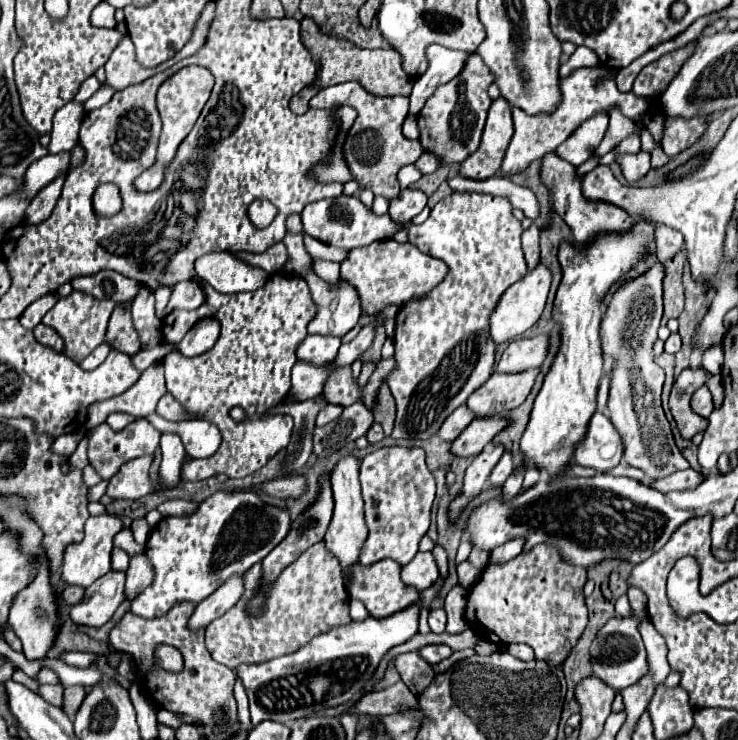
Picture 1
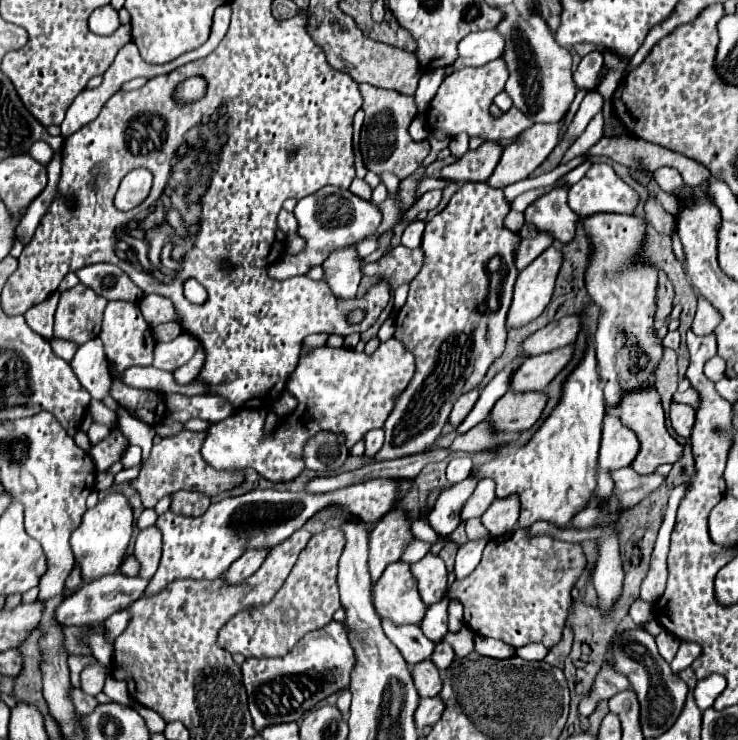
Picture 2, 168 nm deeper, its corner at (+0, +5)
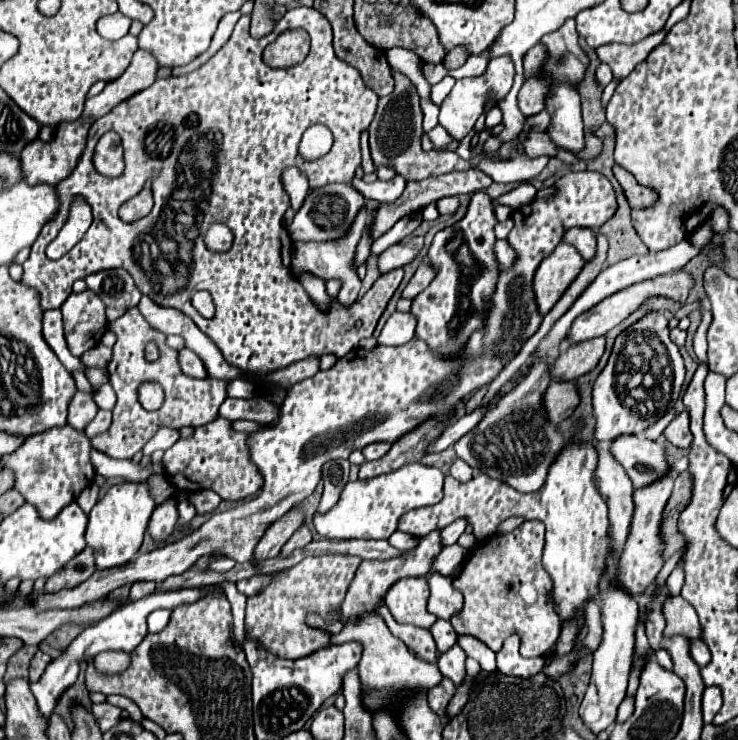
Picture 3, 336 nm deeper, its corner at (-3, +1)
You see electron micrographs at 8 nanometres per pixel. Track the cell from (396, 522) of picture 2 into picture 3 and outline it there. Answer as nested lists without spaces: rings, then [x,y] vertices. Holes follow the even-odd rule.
[[[378,602],[378,614],[384,618],[386,626],[390,628],[390,632],[402,640],[418,658],[426,660],[426,662],[436,662],[438,660],[438,650],[434,646],[434,638],[430,634],[430,630],[424,630],[424,628],[418,628],[418,626],[404,626],[404,624],[398,624],[390,610],[386,608],[384,602]]]

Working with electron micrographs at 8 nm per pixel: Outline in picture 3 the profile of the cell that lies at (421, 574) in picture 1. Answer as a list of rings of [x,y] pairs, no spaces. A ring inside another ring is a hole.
[[[432,572],[426,578],[430,586],[428,610],[444,620],[458,614],[462,610],[462,594],[452,586],[452,578],[442,576],[438,572]]]

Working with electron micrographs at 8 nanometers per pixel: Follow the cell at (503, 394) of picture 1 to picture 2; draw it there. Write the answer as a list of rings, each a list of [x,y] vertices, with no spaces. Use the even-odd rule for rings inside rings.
[[[563,346],[553,352],[531,356],[521,364],[511,382],[511,390],[545,390],[545,386],[571,362],[575,346]]]

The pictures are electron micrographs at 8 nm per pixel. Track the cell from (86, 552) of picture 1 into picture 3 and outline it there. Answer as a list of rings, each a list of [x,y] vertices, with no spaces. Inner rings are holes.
[[[136,482],[116,484],[106,492],[102,500],[96,502],[96,506],[88,514],[88,526],[84,536],[86,546],[94,550],[96,570],[124,566],[136,556],[152,510],[154,510],[154,500],[148,492],[148,486]]]

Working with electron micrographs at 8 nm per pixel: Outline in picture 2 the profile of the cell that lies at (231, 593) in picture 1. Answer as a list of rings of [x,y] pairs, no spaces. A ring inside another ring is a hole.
[[[253,548],[253,550],[243,552],[243,556],[237,558],[237,560],[229,566],[229,570],[227,570],[227,574],[225,574],[225,580],[231,582],[231,584],[243,582],[247,576],[255,574],[257,568],[261,568],[261,564],[263,564],[263,560],[267,558],[267,554],[269,554],[269,548]]]

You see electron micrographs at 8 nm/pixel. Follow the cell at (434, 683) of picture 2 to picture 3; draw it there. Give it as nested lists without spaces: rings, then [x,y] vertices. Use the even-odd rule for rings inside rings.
[[[442,678],[442,682],[434,688],[428,690],[428,704],[430,708],[438,714],[438,716],[444,716],[444,710],[446,710],[446,704],[450,702],[450,698],[454,696],[454,690],[456,686],[448,680],[448,678]]]

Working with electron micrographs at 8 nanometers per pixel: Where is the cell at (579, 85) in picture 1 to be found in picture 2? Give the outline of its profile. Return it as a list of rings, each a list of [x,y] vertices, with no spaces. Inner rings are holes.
[[[563,122],[557,124],[535,124],[533,128],[521,134],[517,144],[511,144],[503,150],[503,156],[487,180],[491,188],[505,188],[519,180],[531,176],[531,172],[543,164],[557,144],[557,134]]]

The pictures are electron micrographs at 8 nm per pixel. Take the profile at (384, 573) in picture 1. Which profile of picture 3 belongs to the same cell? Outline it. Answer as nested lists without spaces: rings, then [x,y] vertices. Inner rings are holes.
[[[402,578],[386,592],[386,606],[400,624],[414,624],[420,628],[430,628],[436,620],[434,614],[426,610],[428,600],[426,578]]]

